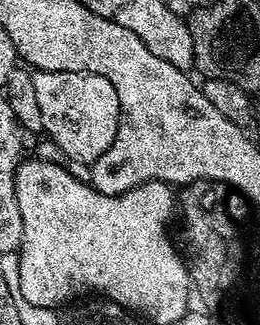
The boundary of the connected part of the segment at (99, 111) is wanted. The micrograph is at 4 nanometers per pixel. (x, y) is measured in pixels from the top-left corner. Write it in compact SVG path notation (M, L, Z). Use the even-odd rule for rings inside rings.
M38 69L32 73L32 78L46 137L72 161L97 161L114 143L120 126L120 104L114 83L110 83L110 79L102 79L102 75L78 71Z

